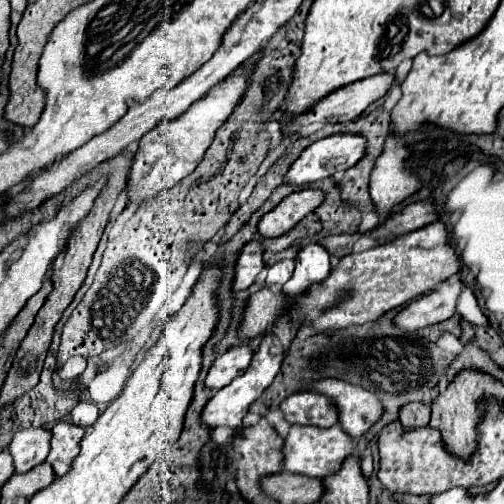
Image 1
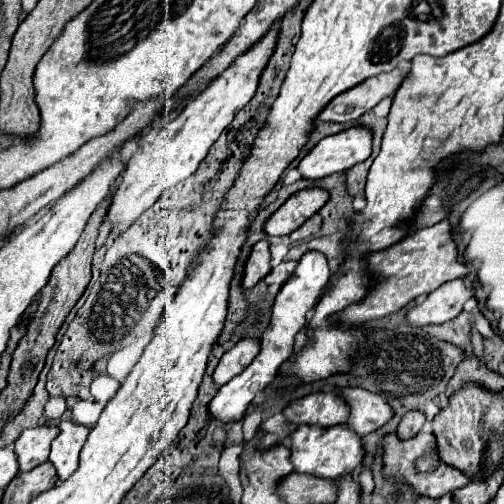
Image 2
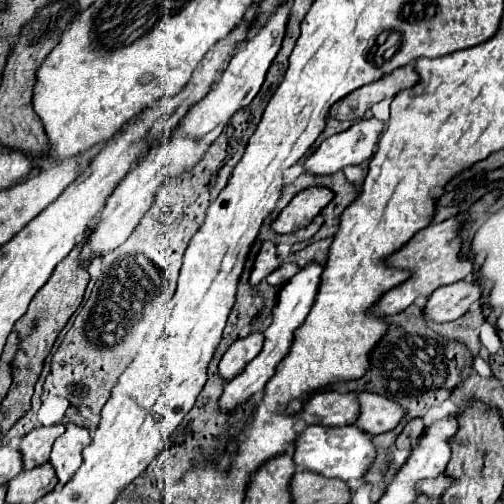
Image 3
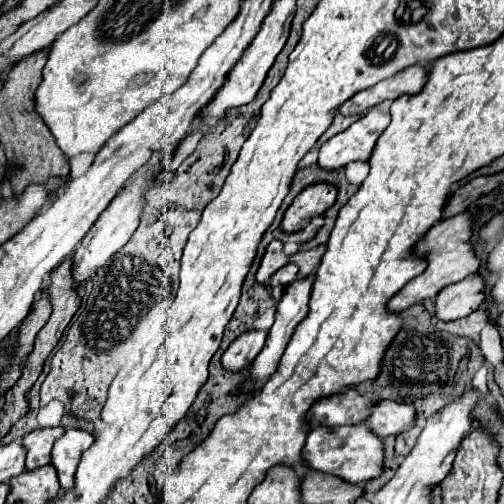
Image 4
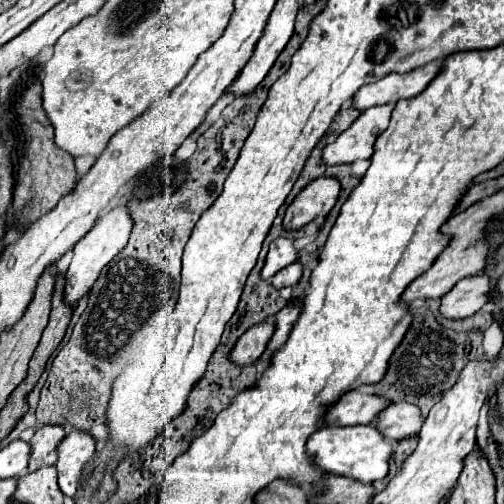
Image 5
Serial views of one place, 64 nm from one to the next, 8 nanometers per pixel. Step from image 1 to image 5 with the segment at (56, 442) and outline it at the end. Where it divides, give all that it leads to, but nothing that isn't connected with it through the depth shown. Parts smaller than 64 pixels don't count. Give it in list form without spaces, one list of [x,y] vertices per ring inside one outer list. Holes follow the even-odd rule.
[[[74,430],[58,446],[58,486],[64,496],[74,498],[80,488],[82,474],[90,468],[90,460],[96,454],[96,440],[88,432]]]

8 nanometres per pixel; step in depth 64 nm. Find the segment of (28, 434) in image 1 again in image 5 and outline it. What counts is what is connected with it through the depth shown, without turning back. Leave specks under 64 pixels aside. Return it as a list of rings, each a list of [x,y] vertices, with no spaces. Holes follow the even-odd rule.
[[[48,424],[48,426],[38,428],[36,436],[30,440],[32,458],[30,458],[28,470],[30,470],[30,472],[36,472],[36,470],[42,468],[42,466],[52,466],[52,464],[56,464],[56,460],[58,460],[56,448],[58,448],[58,444],[62,442],[64,436],[66,436],[64,426],[56,426],[56,424],[52,426],[52,424]]]

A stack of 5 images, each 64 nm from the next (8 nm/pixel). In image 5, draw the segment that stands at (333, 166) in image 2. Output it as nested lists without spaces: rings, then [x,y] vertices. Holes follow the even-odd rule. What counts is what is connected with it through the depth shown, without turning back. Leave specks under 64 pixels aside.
[[[394,104],[372,106],[364,110],[354,124],[324,148],[326,164],[350,164],[374,154],[376,138],[388,128]]]

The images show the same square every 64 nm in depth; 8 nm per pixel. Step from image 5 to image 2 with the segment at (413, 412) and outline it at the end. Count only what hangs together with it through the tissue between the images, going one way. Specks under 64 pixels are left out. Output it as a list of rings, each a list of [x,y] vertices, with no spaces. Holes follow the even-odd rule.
[[[346,388],[342,394],[350,406],[348,428],[358,436],[376,432],[394,416],[392,406],[380,394],[372,394],[364,388]]]

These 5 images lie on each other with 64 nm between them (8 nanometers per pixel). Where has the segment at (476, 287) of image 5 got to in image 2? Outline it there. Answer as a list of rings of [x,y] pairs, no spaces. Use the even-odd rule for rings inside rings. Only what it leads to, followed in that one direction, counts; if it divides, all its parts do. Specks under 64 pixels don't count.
[[[452,280],[436,288],[434,292],[428,294],[428,298],[420,304],[414,306],[406,320],[412,326],[428,326],[428,324],[444,324],[452,318],[456,318],[464,304],[474,298],[474,290],[464,284],[464,280]]]

